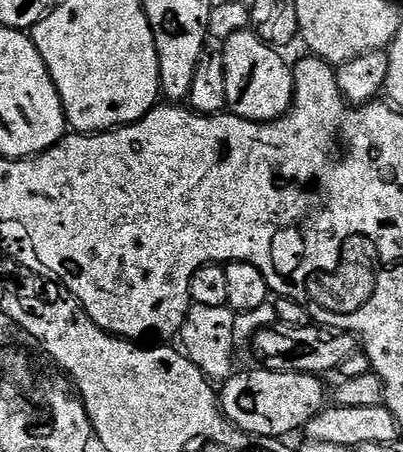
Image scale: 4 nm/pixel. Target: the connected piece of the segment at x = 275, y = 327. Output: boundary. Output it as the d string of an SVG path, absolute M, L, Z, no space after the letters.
M277 322L268 328L258 330L253 339L254 356L263 360L267 372L299 372L318 376L322 372L341 369L344 358L359 351L360 341L352 332L339 328L318 327L313 323L304 326L288 326Z

